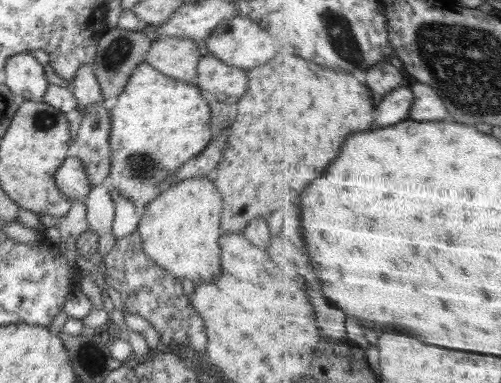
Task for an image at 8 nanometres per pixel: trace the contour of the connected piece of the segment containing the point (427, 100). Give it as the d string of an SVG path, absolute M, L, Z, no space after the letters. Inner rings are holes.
M417 83L412 87L415 94L415 103L411 111L411 119L417 121L437 121L449 117L449 110L445 107L445 101L431 85Z

